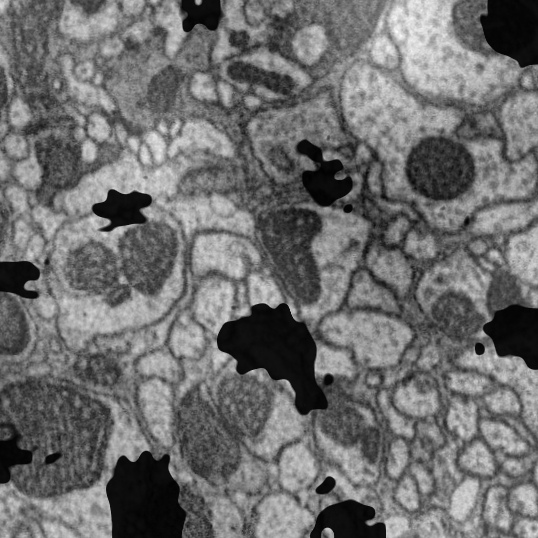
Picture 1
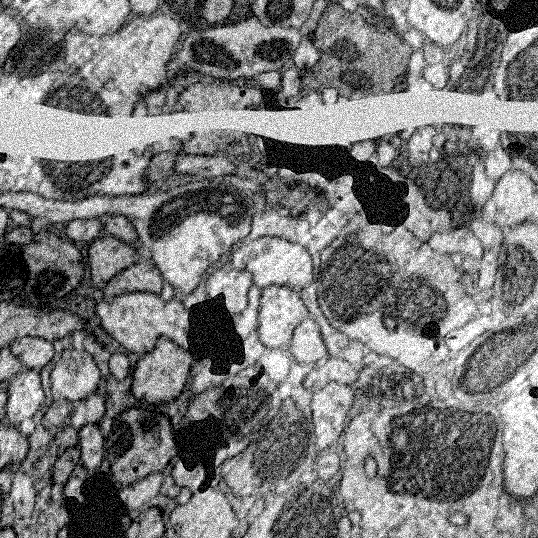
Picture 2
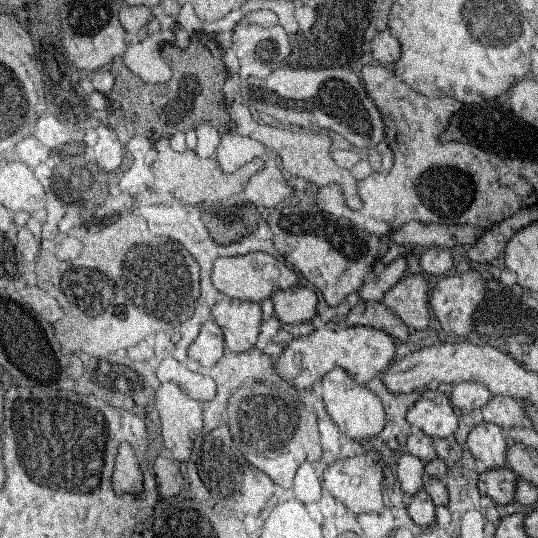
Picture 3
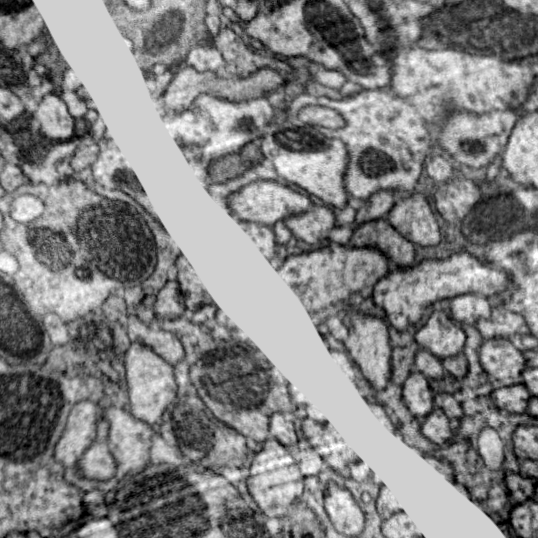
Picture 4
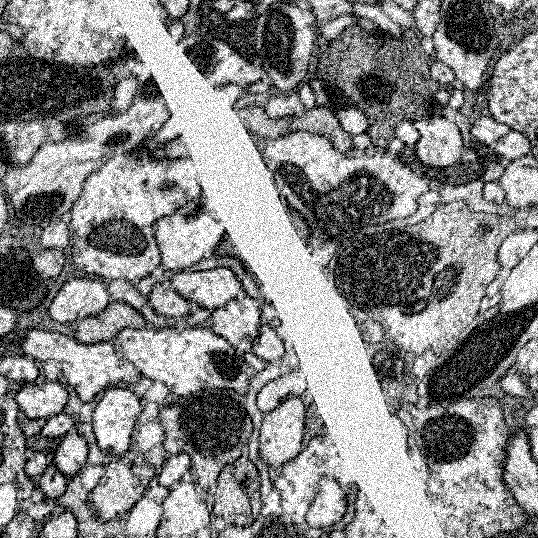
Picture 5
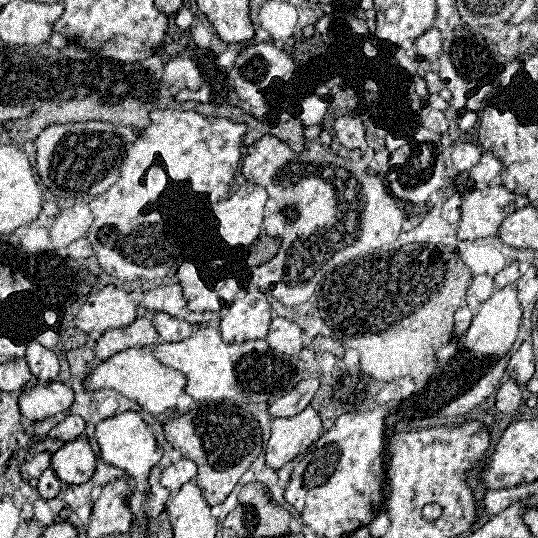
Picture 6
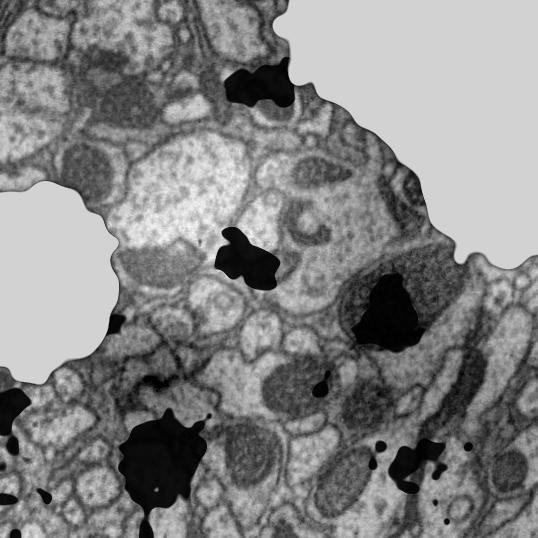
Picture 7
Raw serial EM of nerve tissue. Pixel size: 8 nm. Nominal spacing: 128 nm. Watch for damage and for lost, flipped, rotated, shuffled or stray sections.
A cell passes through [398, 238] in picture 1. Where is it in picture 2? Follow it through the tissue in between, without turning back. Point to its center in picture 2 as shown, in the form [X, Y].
[119, 228]

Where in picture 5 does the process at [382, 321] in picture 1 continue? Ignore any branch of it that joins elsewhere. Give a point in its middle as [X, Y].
[189, 360]

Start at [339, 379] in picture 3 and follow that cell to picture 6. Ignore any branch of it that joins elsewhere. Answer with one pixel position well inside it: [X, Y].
[124, 442]

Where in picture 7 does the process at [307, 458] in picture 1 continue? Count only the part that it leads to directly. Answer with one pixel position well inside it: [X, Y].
[210, 494]

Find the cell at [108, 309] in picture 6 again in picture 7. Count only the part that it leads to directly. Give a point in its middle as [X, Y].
[124, 343]

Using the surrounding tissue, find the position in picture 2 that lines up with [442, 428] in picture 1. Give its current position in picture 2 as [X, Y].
[53, 400]

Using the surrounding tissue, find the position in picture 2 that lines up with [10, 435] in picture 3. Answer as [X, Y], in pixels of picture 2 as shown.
[489, 453]

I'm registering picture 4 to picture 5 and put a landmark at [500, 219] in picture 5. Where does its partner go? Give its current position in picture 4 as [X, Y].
[9, 199]

